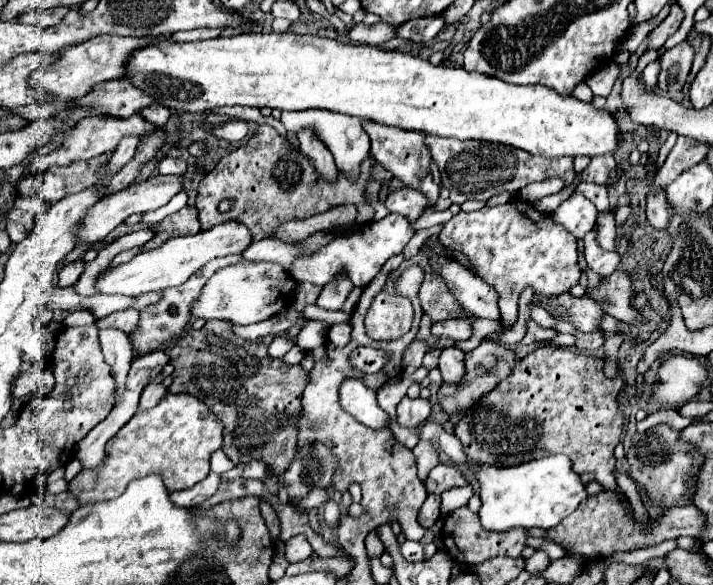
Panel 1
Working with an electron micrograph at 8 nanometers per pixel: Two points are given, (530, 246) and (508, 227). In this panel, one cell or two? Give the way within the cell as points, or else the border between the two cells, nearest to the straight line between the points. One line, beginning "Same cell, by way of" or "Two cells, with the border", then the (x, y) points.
Same cell, by way of (514, 241)

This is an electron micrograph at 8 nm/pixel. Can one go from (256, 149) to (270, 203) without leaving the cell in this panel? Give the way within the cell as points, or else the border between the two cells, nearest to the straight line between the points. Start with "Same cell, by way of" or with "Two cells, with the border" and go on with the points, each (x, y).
Same cell, by way of (268, 195)

